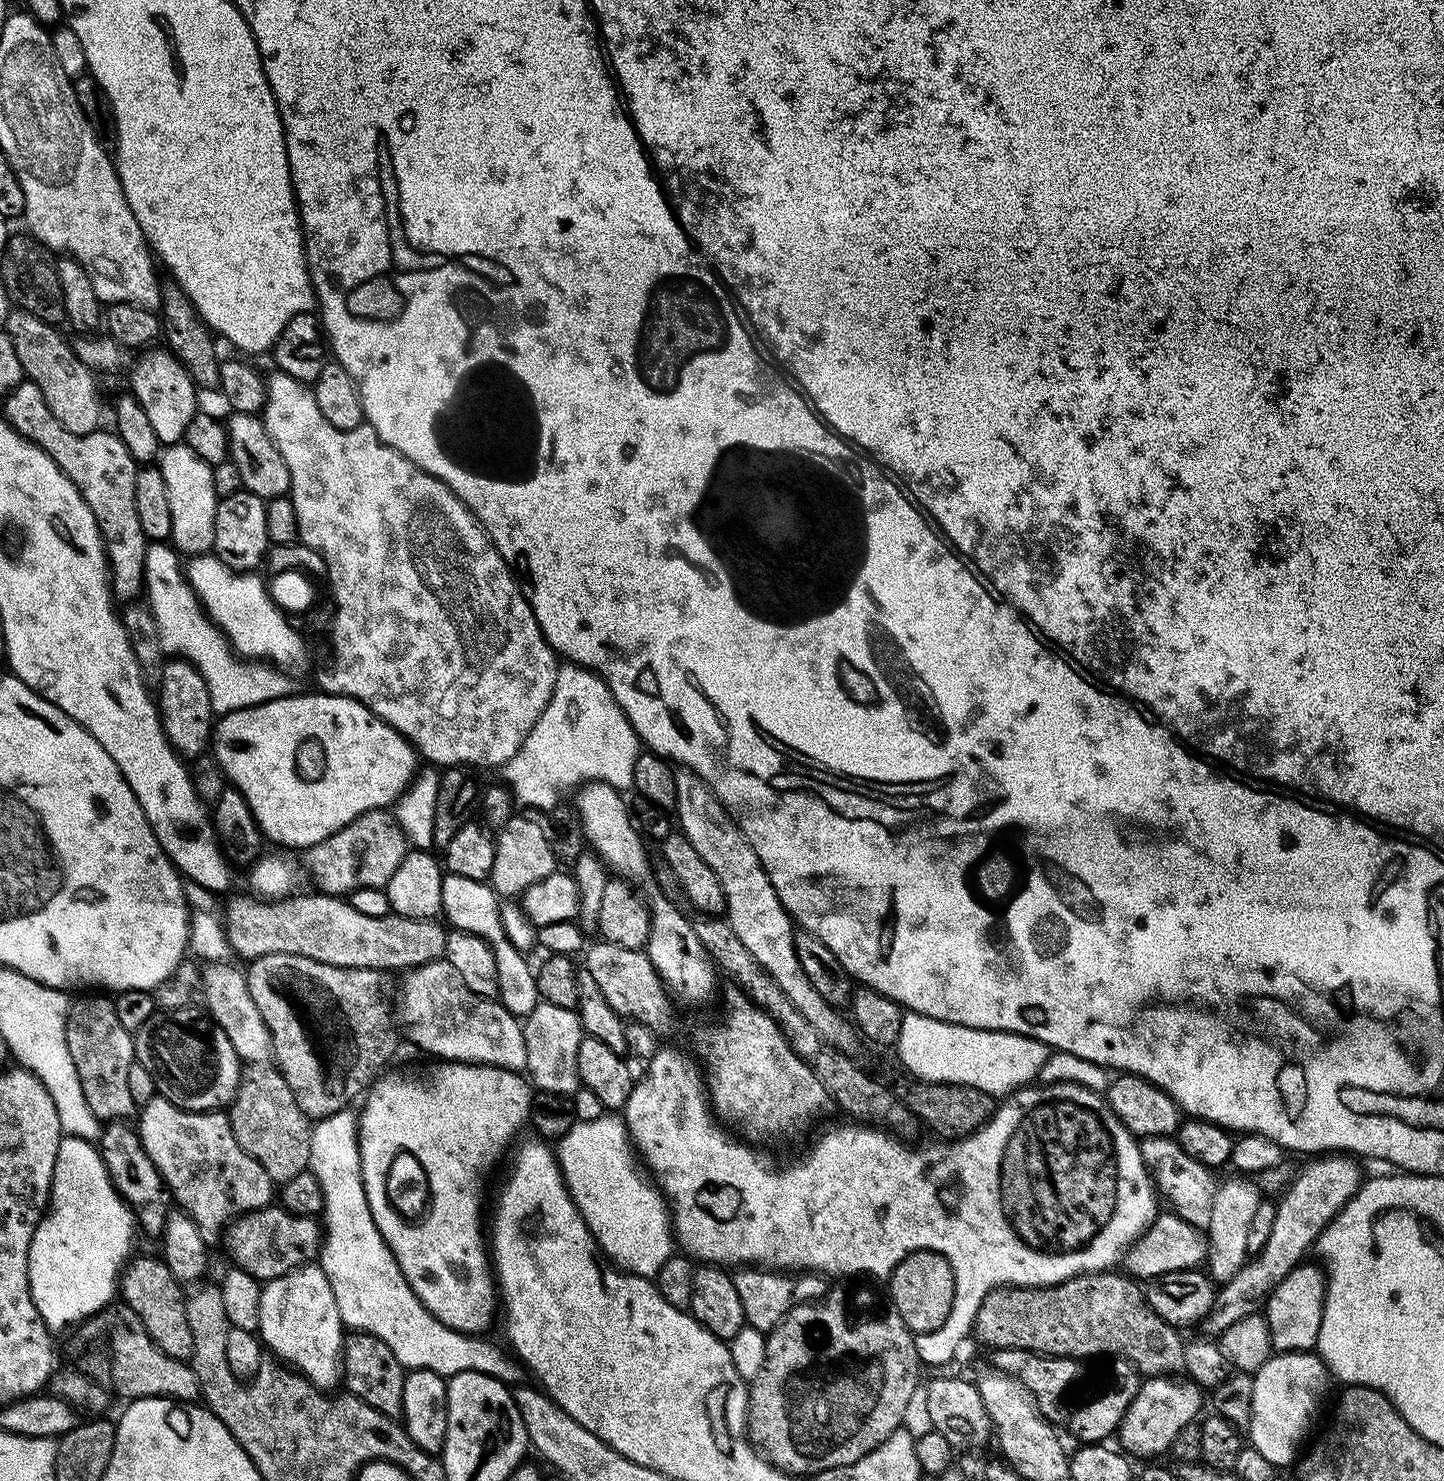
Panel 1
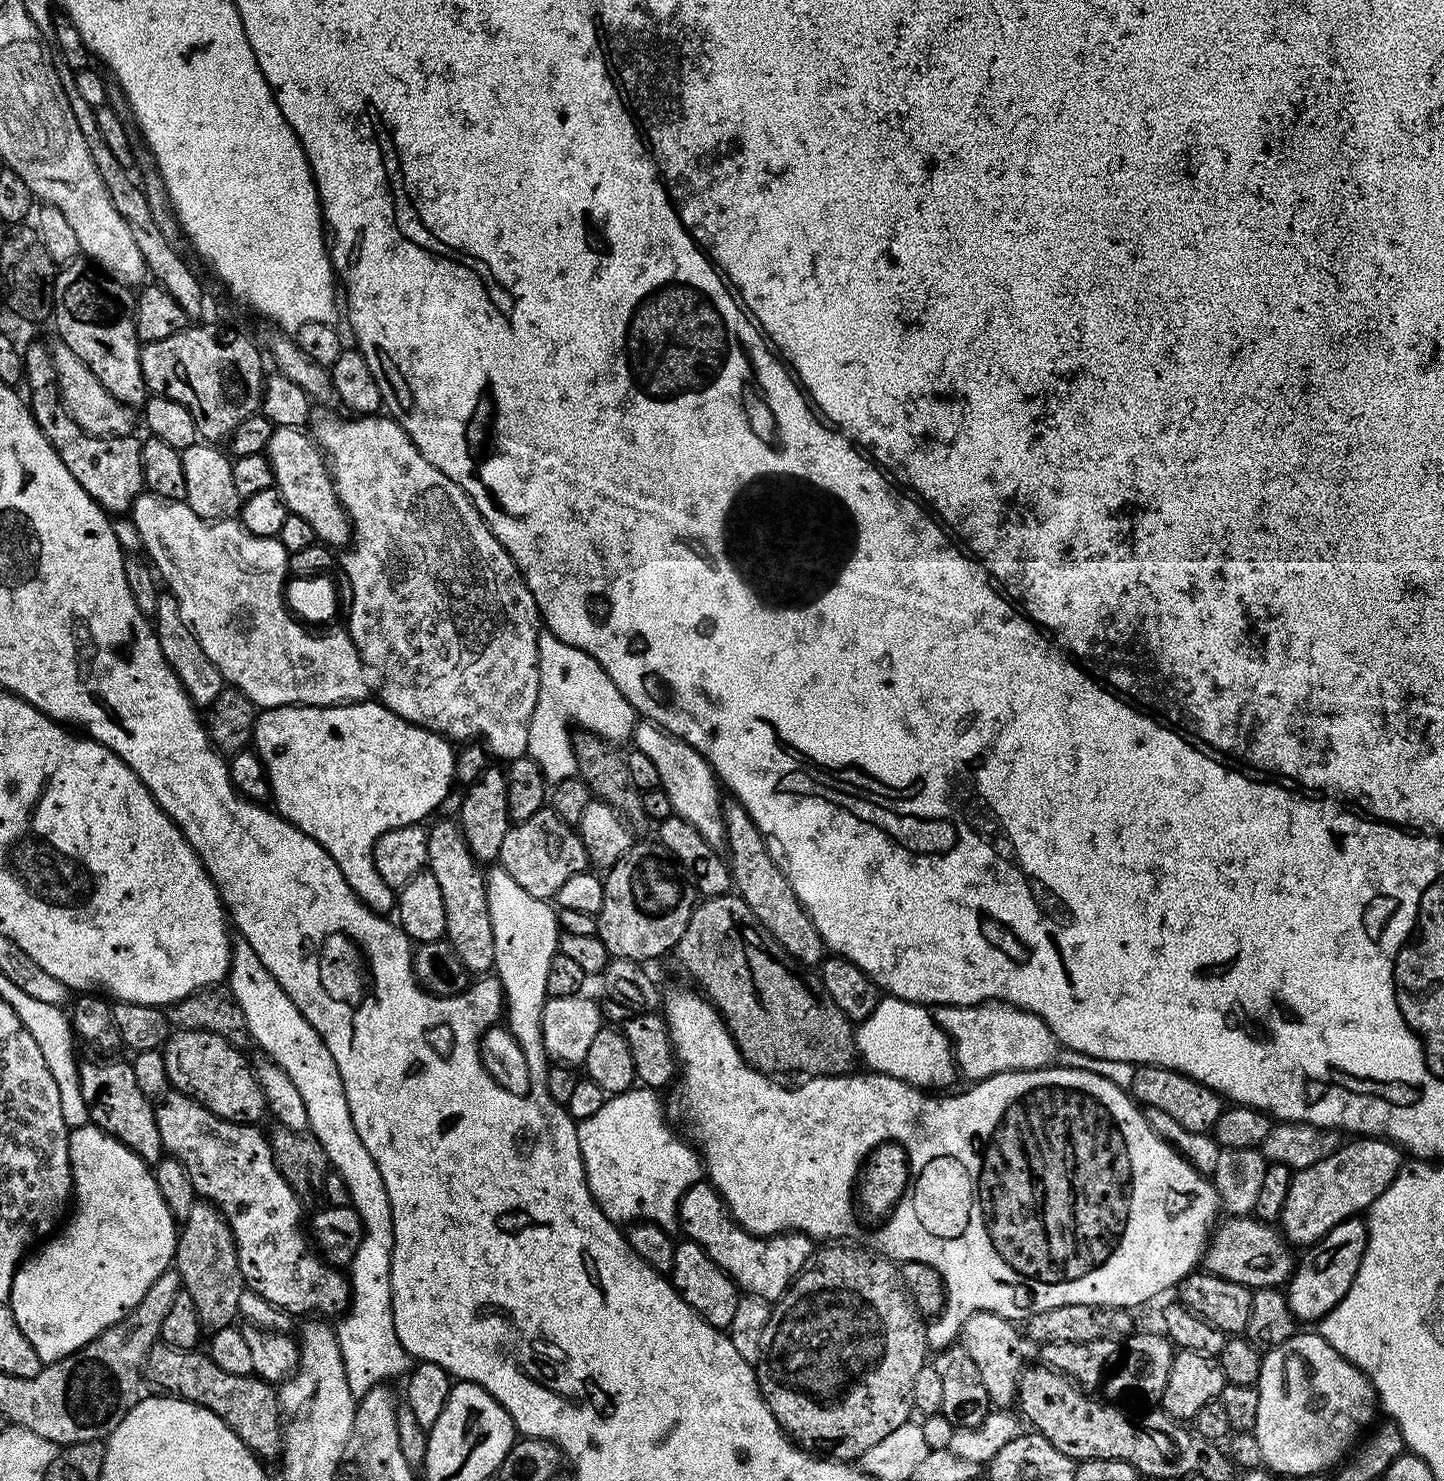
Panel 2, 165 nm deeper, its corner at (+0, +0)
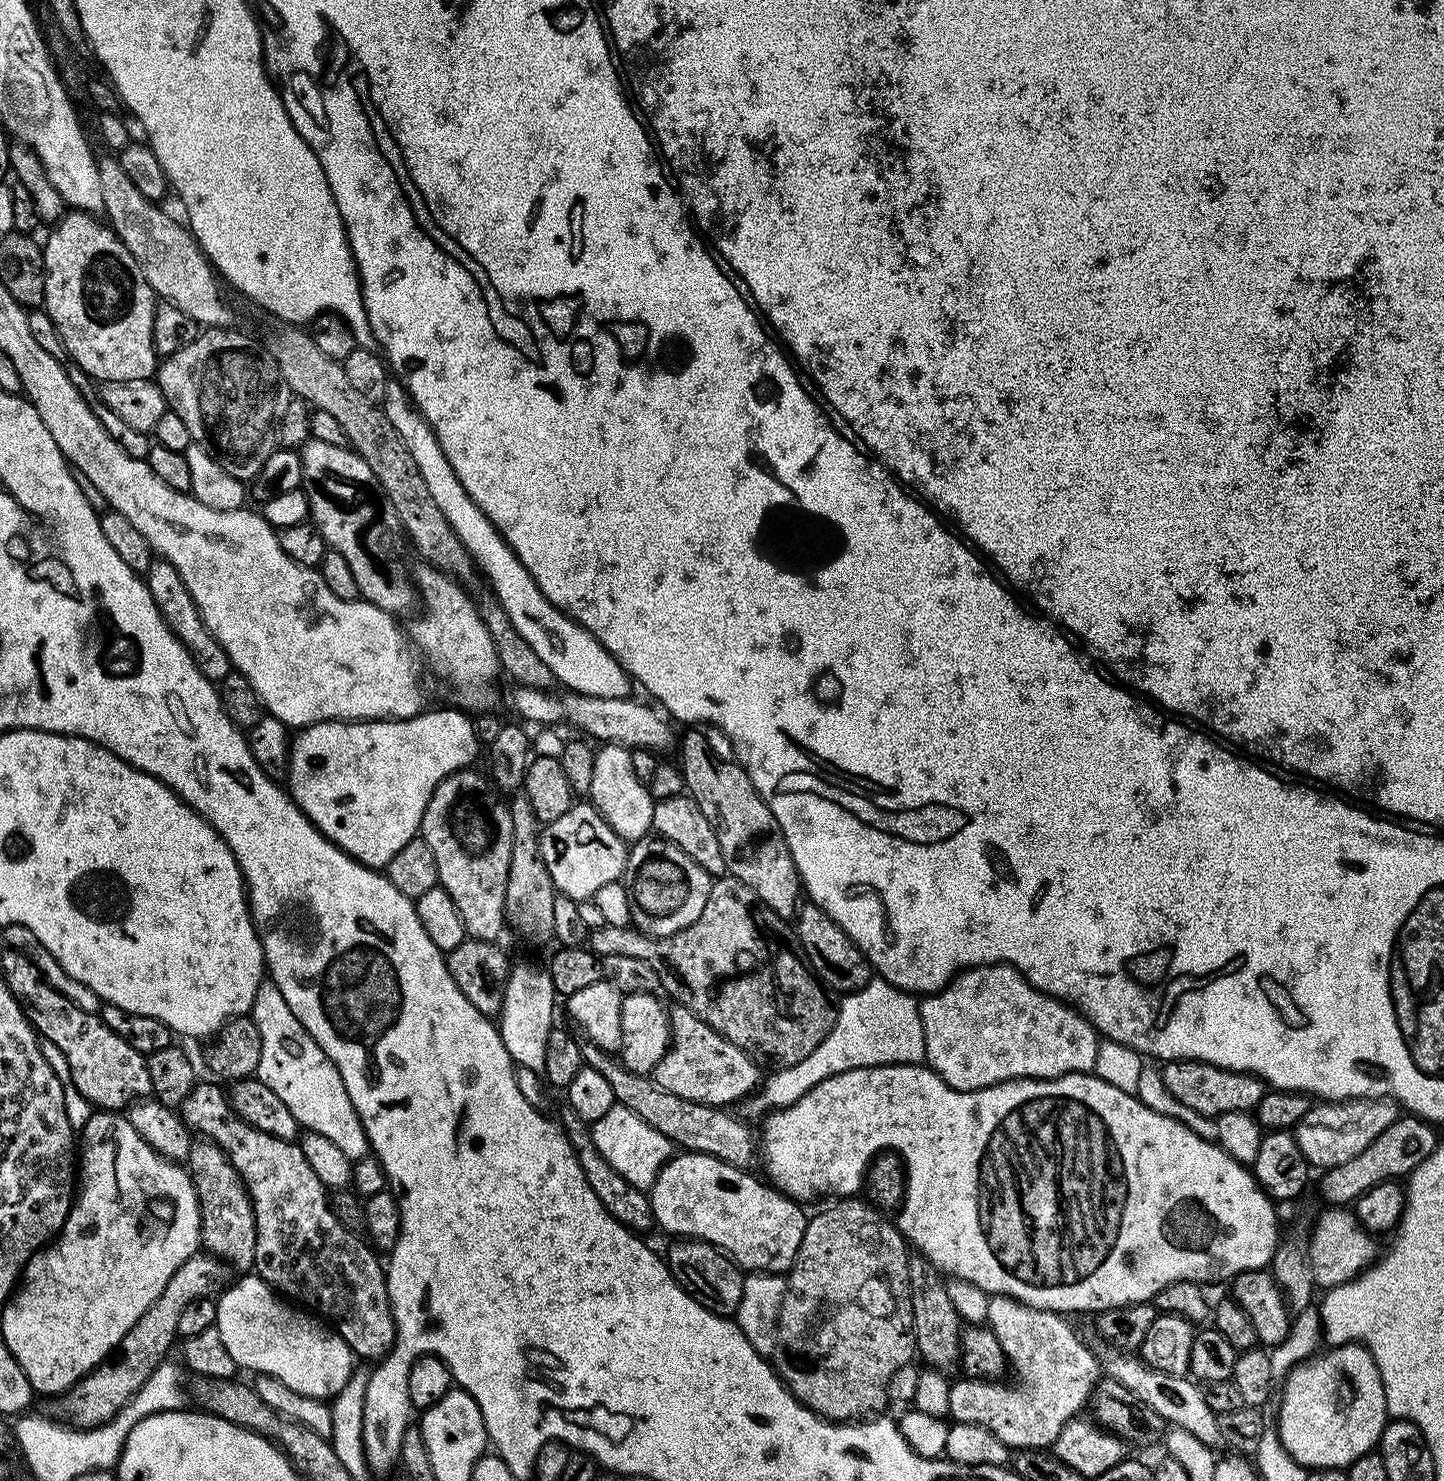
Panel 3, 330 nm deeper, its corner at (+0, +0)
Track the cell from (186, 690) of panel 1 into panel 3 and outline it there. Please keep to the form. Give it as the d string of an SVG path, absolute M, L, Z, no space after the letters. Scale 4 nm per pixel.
M154 558L150 562L148 571L143 573L142 579L150 590L150 598L154 598L154 606L158 606L158 614L162 614L166 626L178 638L178 642L186 646L190 658L194 658L194 666L198 666L202 675L210 681L218 682L226 678L226 674L233 672L230 654L222 650L218 638L214 638L206 622L202 622L202 614L194 598L190 598L190 590L186 590L186 582L182 582L182 574L178 574L178 570L170 566L170 562Z

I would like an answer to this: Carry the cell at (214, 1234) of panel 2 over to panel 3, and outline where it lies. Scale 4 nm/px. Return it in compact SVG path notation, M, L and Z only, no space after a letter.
M203 1138L193 1139L186 1168L191 1175L192 1185L200 1203L200 1243L203 1251L209 1256L216 1256L227 1262L233 1269L236 1267L237 1273L247 1273L256 1262L256 1219L252 1209L252 1199L248 1197L248 1188L242 1182L238 1170L234 1170L228 1155L213 1140Z

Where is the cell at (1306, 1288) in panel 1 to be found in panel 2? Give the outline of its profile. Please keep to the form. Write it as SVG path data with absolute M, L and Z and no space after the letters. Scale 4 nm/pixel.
M1363 1219L1343 1220L1311 1245L1304 1257L1299 1257L1296 1270L1286 1285L1288 1305L1297 1321L1319 1322L1342 1302L1342 1298L1346 1298L1346 1290L1350 1290L1358 1274L1358 1266L1362 1266L1362 1254L1366 1254L1367 1241L1368 1226Z

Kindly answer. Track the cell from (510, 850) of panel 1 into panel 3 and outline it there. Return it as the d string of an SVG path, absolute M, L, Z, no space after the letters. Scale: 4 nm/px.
M590 802L573 803L562 818L539 829L540 858L549 871L555 891L577 902L591 900L606 882L617 882L624 875L629 845L598 814Z

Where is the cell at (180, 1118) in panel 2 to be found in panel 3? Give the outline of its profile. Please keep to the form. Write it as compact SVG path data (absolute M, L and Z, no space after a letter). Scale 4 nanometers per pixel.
M198 1082L193 1086L190 1094L186 1094L186 1098L180 1103L178 1111L193 1133L205 1140L213 1140L228 1155L234 1170L238 1170L242 1182L248 1188L248 1197L252 1199L256 1219L255 1275L261 1276L268 1287L277 1293L285 1297L293 1296L294 1299L309 1304L304 1305L309 1309L317 1308L312 1310L321 1317L329 1316L324 1318L331 1321L357 1357L365 1356L371 1362L379 1361L388 1355L396 1342L396 1323L388 1297L388 1277L385 1265L379 1260L381 1257L363 1239L360 1241L361 1237L357 1233L344 1228L342 1222L338 1222L330 1203L329 1189L318 1182L318 1174L314 1174L310 1162L306 1162L306 1154L302 1154L299 1143L274 1138L274 1134L266 1134L250 1126L232 1108L229 1093L225 1089L223 1092L219 1083L211 1083Z

